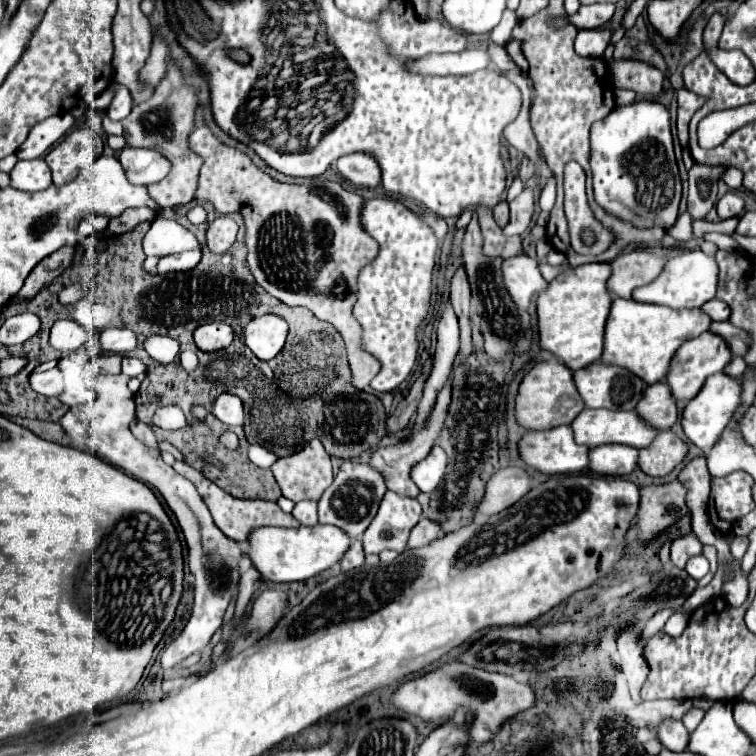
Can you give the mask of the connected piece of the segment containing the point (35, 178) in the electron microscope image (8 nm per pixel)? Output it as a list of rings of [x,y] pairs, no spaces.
[[[41,157],[31,161],[17,161],[9,175],[11,187],[21,191],[41,191],[51,185],[51,171]]]

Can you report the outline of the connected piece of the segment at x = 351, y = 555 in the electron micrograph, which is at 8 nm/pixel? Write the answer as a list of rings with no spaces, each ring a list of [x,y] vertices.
[[[357,539],[357,541],[353,543],[353,547],[345,553],[345,559],[341,559],[341,571],[347,573],[347,571],[351,571],[351,569],[355,569],[355,567],[361,567],[361,565],[363,565],[363,559],[365,559],[363,547],[361,547],[361,541]]]

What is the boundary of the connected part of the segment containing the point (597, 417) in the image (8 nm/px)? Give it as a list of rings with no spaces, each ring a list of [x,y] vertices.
[[[585,409],[577,419],[571,423],[575,431],[575,441],[587,447],[599,447],[607,443],[621,443],[621,445],[631,445],[637,449],[649,447],[653,439],[659,435],[659,429],[649,425],[645,419],[639,417],[639,413],[633,411],[611,411],[611,409]]]

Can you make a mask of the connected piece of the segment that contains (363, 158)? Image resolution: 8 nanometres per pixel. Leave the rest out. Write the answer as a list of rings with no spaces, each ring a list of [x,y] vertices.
[[[347,155],[335,163],[339,175],[355,187],[375,189],[381,183],[379,167],[369,155]]]

